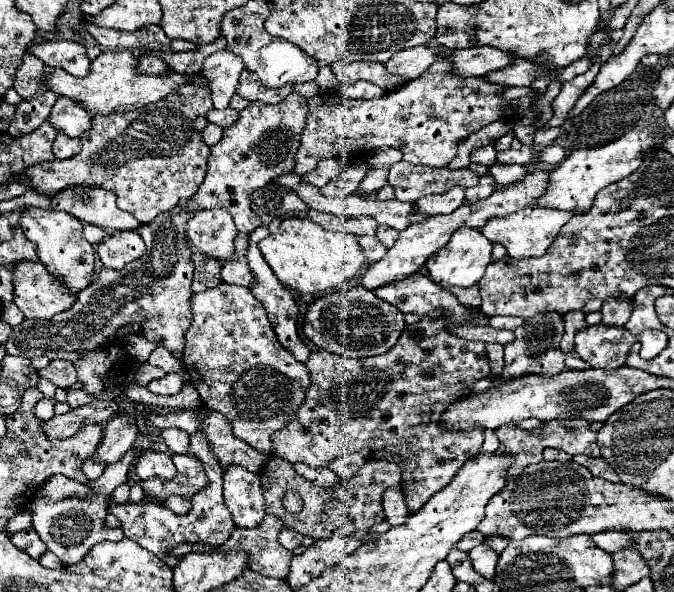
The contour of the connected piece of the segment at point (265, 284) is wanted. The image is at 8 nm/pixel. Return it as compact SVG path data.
M259 226L259 228L255 228L255 232L251 232L251 236L249 236L247 262L249 262L249 270L251 270L253 276L255 276L255 282L253 282L253 286L251 286L251 292L253 292L253 296L265 306L265 310L267 310L267 314L269 314L269 322L271 322L271 326L273 326L279 342L283 344L283 348L289 350L299 362L305 362L305 360L309 358L309 348L301 342L301 338L299 338L299 334L297 334L297 304L295 304L291 292L289 292L287 288L283 288L283 284L279 284L277 276L271 272L269 264L263 260L261 252L259 252L259 248L257 248L257 242L263 240L263 238L267 238L267 234L269 234L269 226Z

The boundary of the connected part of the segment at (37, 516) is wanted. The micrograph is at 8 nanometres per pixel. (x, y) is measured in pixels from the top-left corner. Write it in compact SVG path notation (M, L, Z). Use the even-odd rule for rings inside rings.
M127 452L123 456L123 460L119 460L119 464L111 464L105 466L105 474L101 480L89 482L95 488L95 496L93 498L67 498L61 502L51 502L45 498L35 498L35 502L31 504L33 510L33 528L37 530L37 534L41 536L41 540L47 544L47 548L59 556L59 560L65 566L77 564L79 560L85 558L85 554L103 540L121 540L123 538L123 530L121 528L107 528L105 526L105 516L107 516L107 508L105 508L105 498L111 496L111 492L123 484L127 480L127 472L131 466L131 460L135 458L133 452Z

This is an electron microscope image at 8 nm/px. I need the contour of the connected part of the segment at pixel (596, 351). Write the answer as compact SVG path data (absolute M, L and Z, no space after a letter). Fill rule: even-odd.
M587 326L575 336L575 350L579 358L591 364L591 368L613 370L625 364L635 336L615 326Z

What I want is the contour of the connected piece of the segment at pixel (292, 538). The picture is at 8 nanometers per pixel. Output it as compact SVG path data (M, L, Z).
M285 528L285 530L281 530L281 534L279 534L279 544L281 544L283 548L287 548L287 550L293 552L297 546L301 546L303 538L305 538L305 536L299 536L299 532L295 532L295 530L291 530L291 528Z

